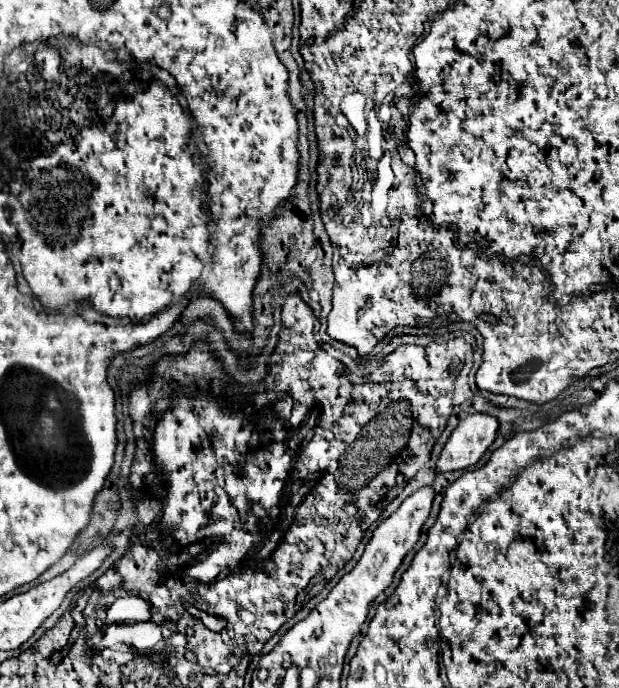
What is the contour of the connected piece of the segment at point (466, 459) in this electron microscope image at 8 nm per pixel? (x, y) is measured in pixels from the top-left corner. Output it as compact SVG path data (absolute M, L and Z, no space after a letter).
M472 413L462 419L444 445L436 469L456 471L474 465L496 439L498 427L498 419L488 413Z

